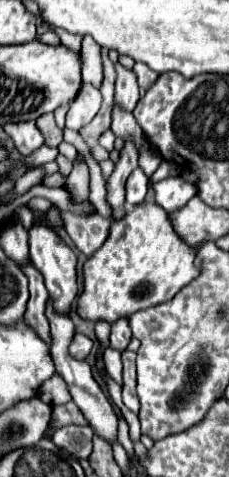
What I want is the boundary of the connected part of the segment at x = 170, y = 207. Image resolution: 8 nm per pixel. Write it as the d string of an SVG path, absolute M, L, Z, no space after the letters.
M166 177L154 183L154 201L168 213L174 213L176 209L184 207L188 199L192 199L196 193L196 185L184 181L182 177Z

